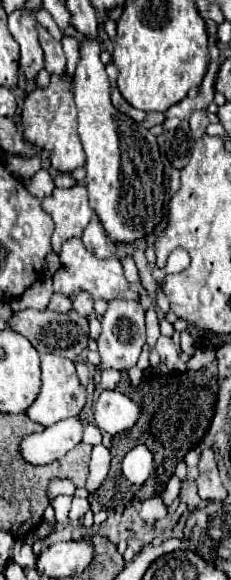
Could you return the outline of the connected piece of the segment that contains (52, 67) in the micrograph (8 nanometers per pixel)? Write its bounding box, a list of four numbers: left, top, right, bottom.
[37,25,65,75]

